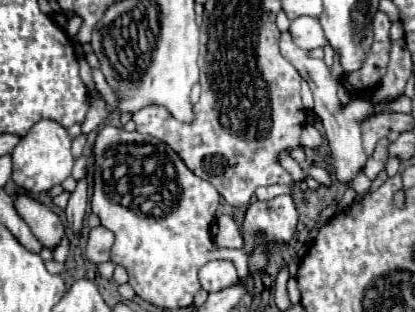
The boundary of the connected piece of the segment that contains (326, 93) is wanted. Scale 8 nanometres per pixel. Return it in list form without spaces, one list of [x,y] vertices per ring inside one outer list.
[[[283,32],[281,34],[281,44],[279,46],[281,46],[283,56],[307,80],[307,84],[309,84],[309,88],[313,92],[313,98],[315,98],[313,112],[319,116],[319,120],[321,120],[321,124],[325,128],[325,136],[327,136],[331,154],[335,158],[335,174],[337,174],[337,180],[349,184],[353,180],[353,176],[365,166],[365,160],[367,160],[367,154],[365,154],[365,150],[361,146],[361,130],[359,130],[359,124],[361,124],[361,120],[367,114],[373,112],[371,102],[365,98],[365,110],[343,110],[341,104],[339,104],[339,100],[337,100],[337,80],[331,76],[331,72],[327,70],[325,62],[323,60],[315,60],[305,50],[301,50],[299,46],[295,46],[295,42],[293,42],[293,38],[291,38],[289,32]]]

